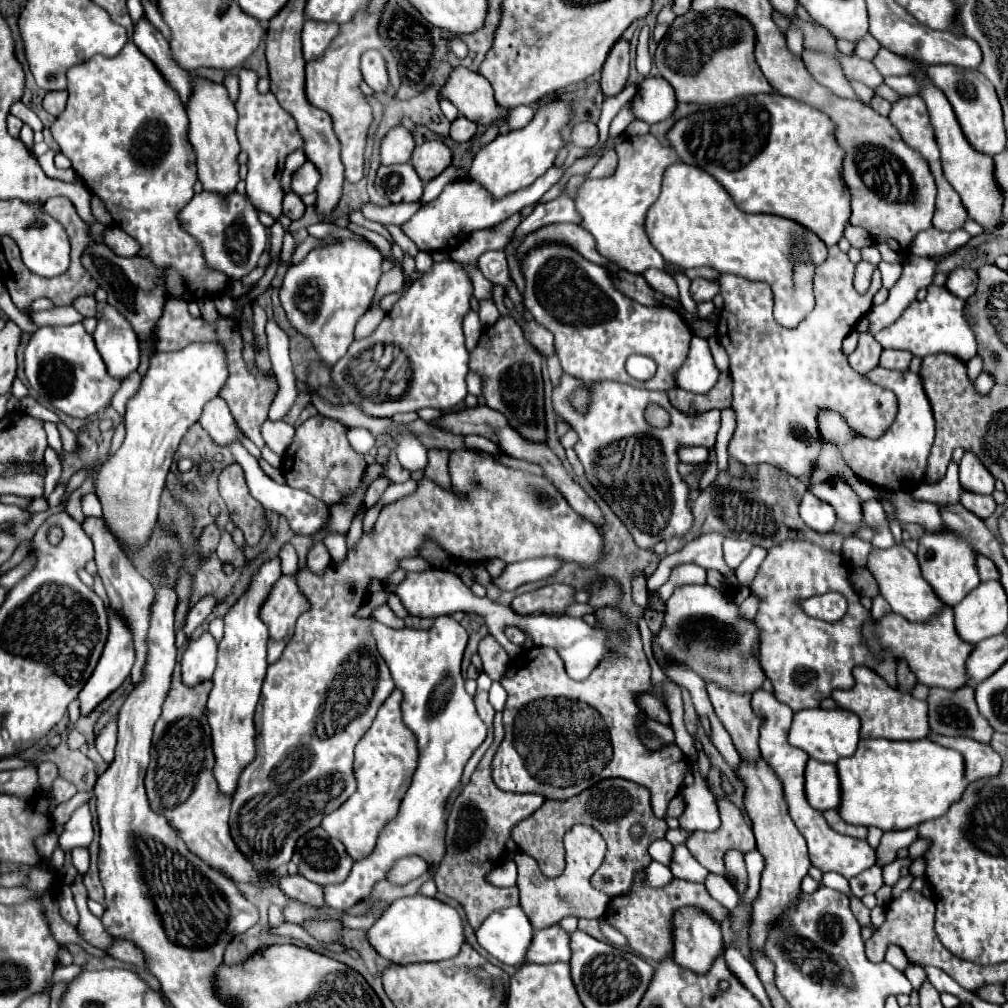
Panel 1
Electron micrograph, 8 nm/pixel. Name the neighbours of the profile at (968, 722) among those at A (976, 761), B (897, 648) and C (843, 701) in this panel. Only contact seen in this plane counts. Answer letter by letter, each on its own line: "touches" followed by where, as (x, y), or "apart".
A: touches (960, 736)
B: touches (948, 689)
C: touches (927, 716)

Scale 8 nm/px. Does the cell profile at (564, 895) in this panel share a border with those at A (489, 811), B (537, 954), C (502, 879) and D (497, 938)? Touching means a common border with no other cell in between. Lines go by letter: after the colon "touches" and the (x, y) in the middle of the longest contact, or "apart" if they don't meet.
A: touches (519, 894)
B: touches (546, 927)
C: touches (517, 871)
D: touches (527, 917)

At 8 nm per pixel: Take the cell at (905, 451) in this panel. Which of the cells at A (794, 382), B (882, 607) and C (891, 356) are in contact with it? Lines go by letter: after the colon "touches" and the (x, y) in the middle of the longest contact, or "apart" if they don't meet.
A: touches (848, 423)
B: apart
C: touches (893, 369)

